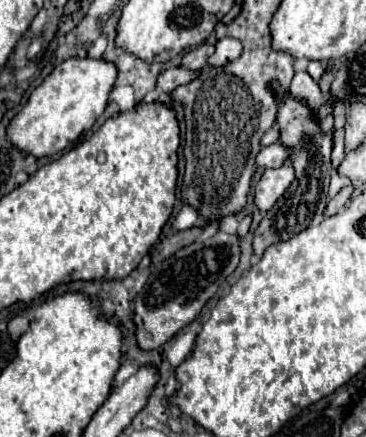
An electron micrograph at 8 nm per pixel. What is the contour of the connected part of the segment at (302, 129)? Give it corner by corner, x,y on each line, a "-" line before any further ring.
278,81
270,83
270,89
274,91
276,99
278,99
278,115
276,115
276,125
280,131
280,145
284,145
290,155
288,155
288,165
294,167
296,171
296,179
292,183
292,187
288,187
288,191
276,201
276,205
264,213
264,219
260,221
256,233
254,233
254,253
258,257
262,257
262,253
278,241
290,239
292,235
304,231
316,213
316,207
324,205
326,195
324,191
328,191
330,185
330,171
332,171
332,163
330,163
330,153
334,147
334,131
330,133
322,133
320,125
318,125
318,117
312,115
312,109
290,95
290,91
280,93
280,85

